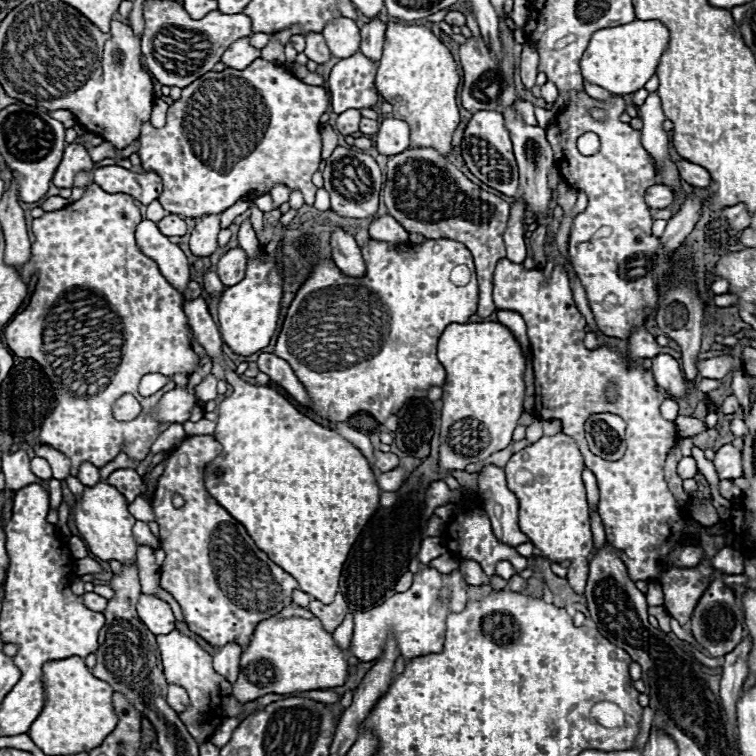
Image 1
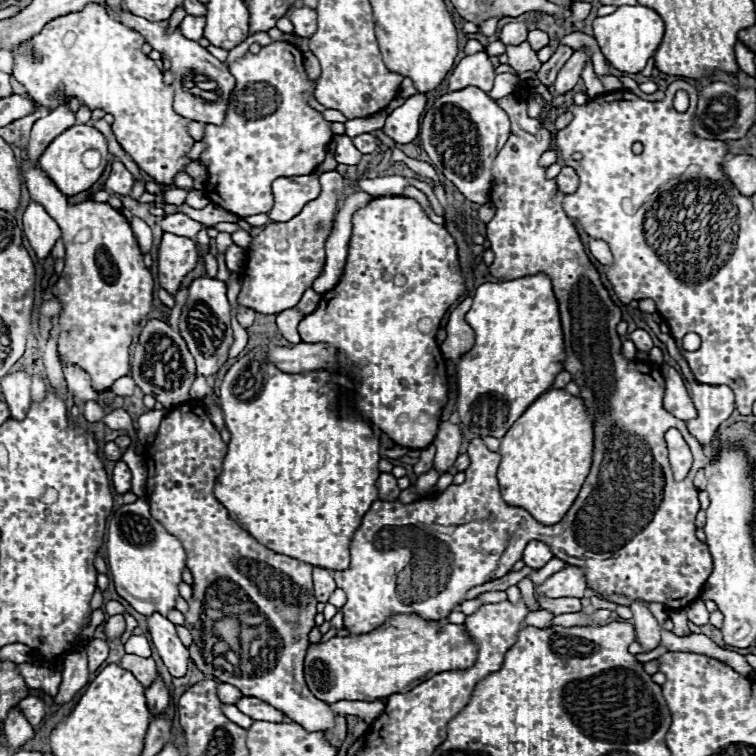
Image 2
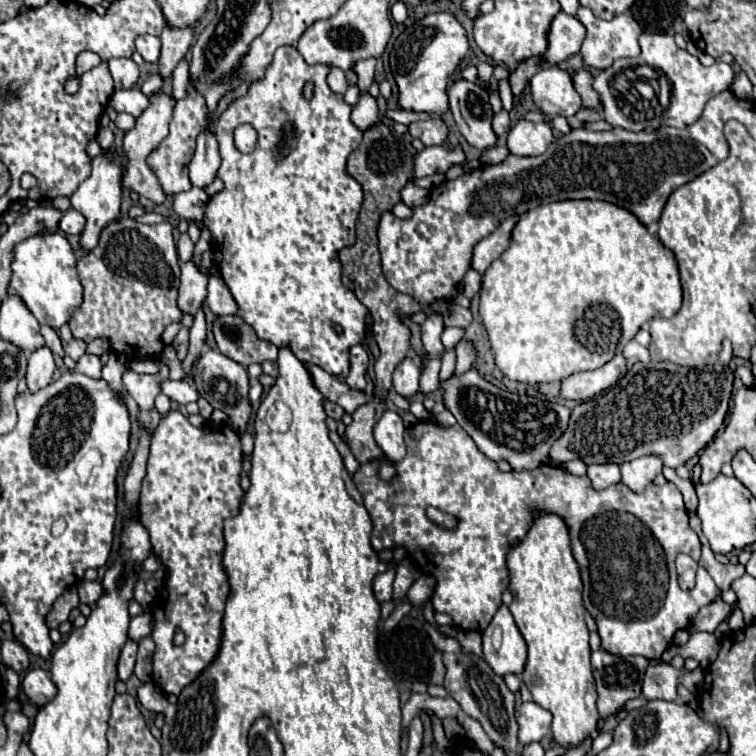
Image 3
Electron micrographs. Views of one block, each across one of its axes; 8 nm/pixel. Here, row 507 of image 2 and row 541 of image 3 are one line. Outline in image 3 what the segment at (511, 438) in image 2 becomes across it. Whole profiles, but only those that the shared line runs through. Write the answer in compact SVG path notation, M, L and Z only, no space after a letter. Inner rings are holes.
M538 512L536 518L532 520L530 524L530 530L526 532L526 536L522 540L518 540L516 544L512 544L512 548L508 550L508 556L506 556L506 562L508 562L508 574L510 574L510 592L512 596L516 598L518 604L510 604L510 612L516 620L516 626L520 630L520 634L524 636L526 644L528 644L528 662L526 662L526 668L522 672L522 678L526 682L526 686L530 688L532 696L534 696L534 702L540 704L542 708L550 710L554 720L552 720L552 736L554 740L560 744L560 746L578 746L592 730L596 730L596 724L598 724L598 712L596 712L596 688L594 688L594 678L592 678L592 666L590 666L590 646L588 646L588 628L584 624L584 606L582 606L582 580L580 580L580 570L578 570L578 564L574 560L574 554L572 554L572 548L570 548L570 532L566 528L566 522L562 520L562 516L558 514L546 514L546 512Z

